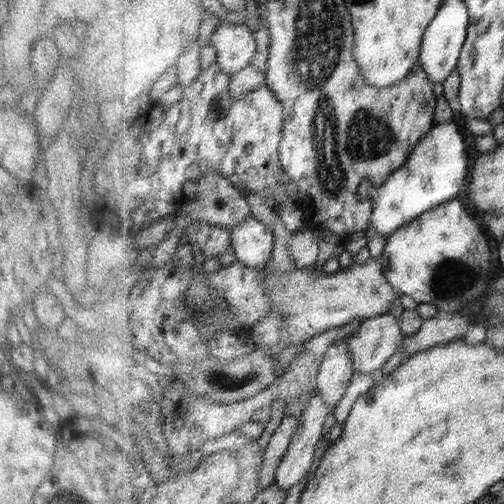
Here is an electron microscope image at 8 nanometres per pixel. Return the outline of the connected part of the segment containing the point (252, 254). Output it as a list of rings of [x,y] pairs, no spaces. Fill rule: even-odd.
[[[251,216],[230,231],[235,258],[245,266],[257,268],[272,258],[275,236],[271,227]]]

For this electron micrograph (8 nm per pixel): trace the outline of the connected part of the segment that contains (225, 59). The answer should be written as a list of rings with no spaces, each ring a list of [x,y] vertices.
[[[226,21],[220,22],[210,39],[215,48],[216,60],[229,75],[251,66],[253,56],[257,54],[255,34],[246,25],[236,26]]]

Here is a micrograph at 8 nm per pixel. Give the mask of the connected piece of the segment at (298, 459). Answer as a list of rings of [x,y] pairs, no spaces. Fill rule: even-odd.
[[[315,390],[309,405],[301,415],[298,430],[293,436],[287,454],[279,464],[274,484],[288,490],[307,476],[307,472],[315,464],[317,444],[323,440],[325,422],[332,413],[333,410],[328,408],[323,394]]]

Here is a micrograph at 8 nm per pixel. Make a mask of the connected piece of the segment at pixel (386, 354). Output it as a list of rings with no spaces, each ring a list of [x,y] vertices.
[[[390,313],[369,318],[356,329],[348,329],[345,339],[353,353],[355,371],[376,376],[401,349],[406,337],[401,323]]]

